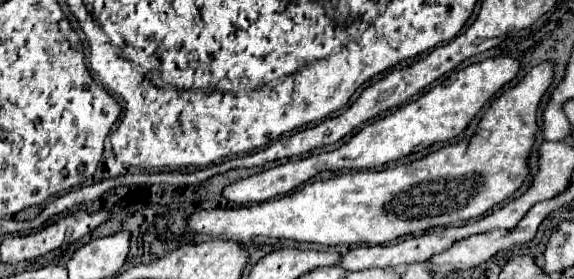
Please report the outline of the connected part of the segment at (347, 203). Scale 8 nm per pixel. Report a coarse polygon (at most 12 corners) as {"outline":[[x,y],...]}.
{"outline":[[541,62],[469,142],[249,208],[205,236],[389,244],[479,218],[529,174]]}

